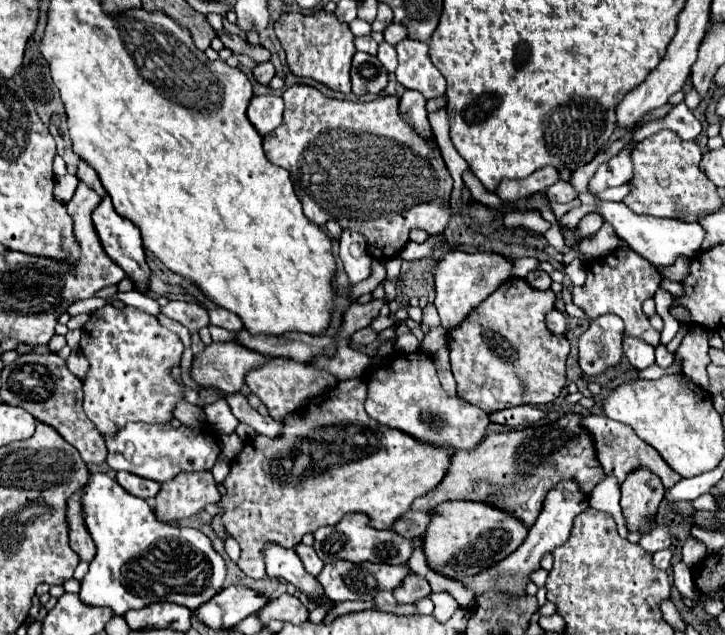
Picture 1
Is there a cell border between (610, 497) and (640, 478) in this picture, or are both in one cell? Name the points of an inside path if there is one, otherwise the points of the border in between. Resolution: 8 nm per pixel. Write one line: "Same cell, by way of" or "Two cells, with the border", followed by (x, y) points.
Two cells, with the border (620, 483), (621, 505), (629, 530)

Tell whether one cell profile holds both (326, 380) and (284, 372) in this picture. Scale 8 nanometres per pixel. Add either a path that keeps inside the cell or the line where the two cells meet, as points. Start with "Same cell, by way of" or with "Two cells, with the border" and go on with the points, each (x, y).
Same cell, by way of (306, 375)

